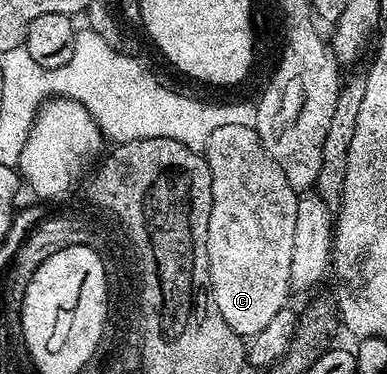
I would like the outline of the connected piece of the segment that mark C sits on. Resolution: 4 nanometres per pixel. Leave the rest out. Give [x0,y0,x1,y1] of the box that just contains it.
[204,125,299,337]

